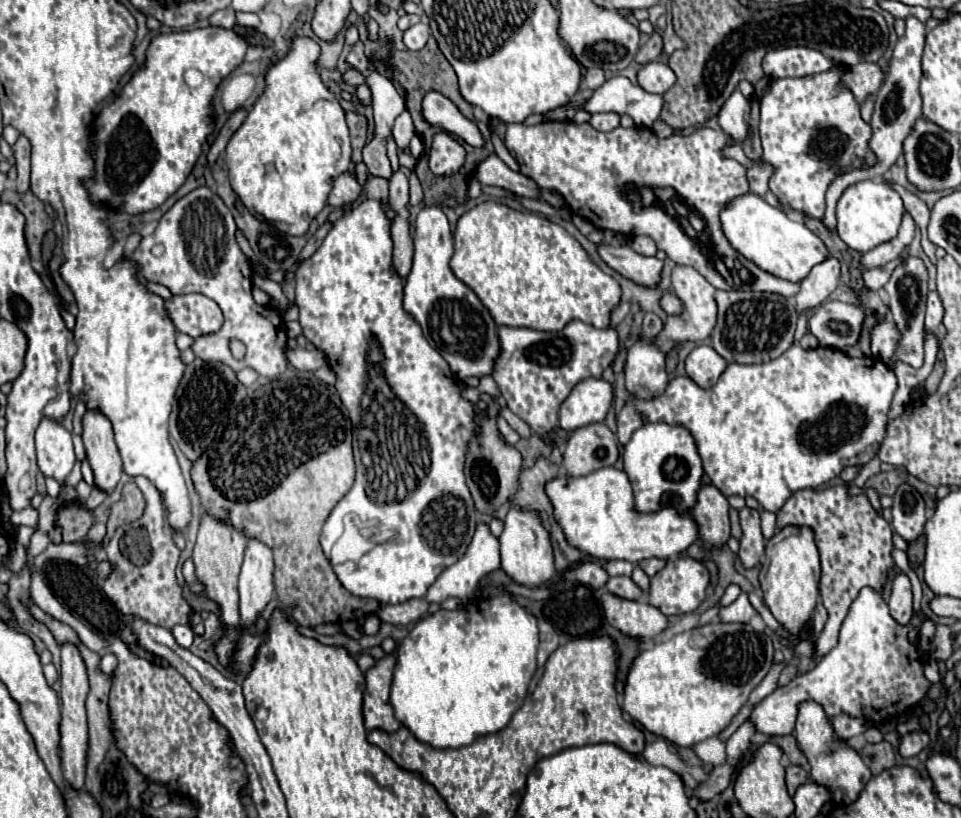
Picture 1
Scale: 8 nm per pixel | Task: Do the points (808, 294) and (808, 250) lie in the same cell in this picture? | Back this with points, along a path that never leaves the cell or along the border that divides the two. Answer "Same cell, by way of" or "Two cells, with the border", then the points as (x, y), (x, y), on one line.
Two cells, with the border (800, 282), (807, 278), (809, 271), (817, 263), (822, 263), (825, 259), (830, 258), (831, 255)

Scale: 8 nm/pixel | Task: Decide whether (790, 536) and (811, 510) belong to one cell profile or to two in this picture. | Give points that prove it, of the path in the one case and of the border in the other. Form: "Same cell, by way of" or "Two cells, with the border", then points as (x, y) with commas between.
Two cells, with the border (778, 528), (796, 525), (811, 527), (814, 531), (821, 566), (819, 599)

